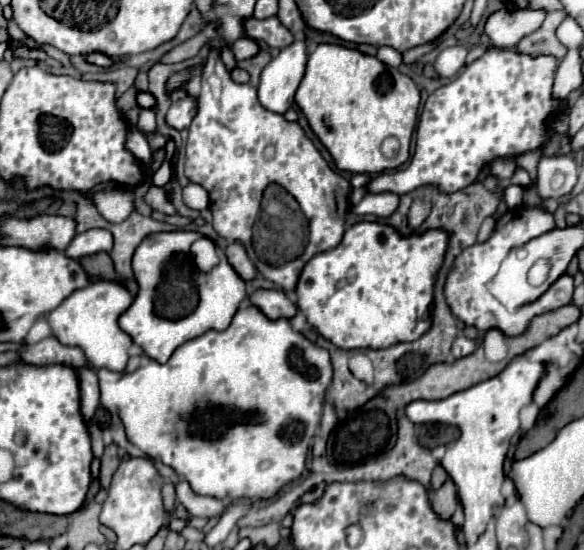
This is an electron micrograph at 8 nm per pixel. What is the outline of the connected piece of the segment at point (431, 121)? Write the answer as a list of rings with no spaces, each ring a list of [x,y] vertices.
[[[488,48],[478,60],[466,66],[466,70],[450,84],[438,88],[432,92],[424,104],[424,110],[420,114],[420,124],[416,132],[416,144],[418,152],[412,156],[412,162],[408,168],[398,170],[394,174],[380,174],[374,180],[368,182],[370,194],[408,194],[424,184],[436,184],[442,192],[456,192],[460,188],[466,188],[478,178],[478,172],[484,164],[498,156],[520,156],[528,150],[534,150],[542,146],[548,138],[546,130],[546,118],[550,114],[560,112],[562,102],[552,98],[552,82],[556,72],[556,60],[550,56],[530,58],[520,56],[514,52],[500,52],[494,48]]]

